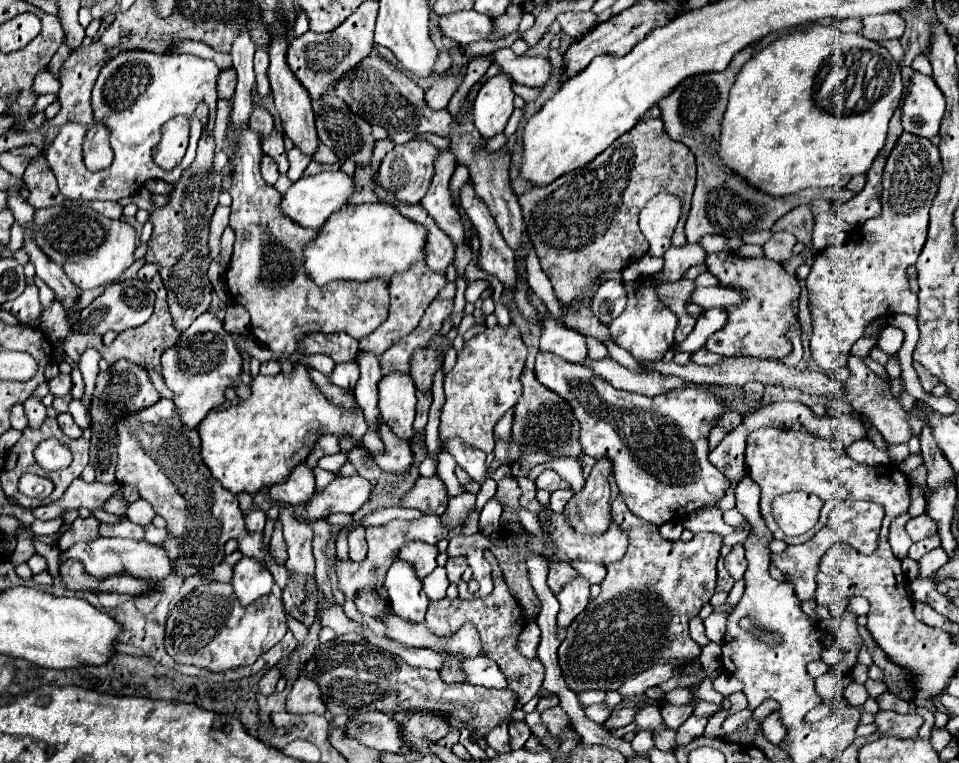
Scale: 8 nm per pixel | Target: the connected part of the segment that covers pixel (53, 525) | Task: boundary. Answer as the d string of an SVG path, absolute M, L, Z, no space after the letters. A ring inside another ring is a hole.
M36 519L31 525L31 530L36 536L51 535L59 530L63 522L64 521L62 519L55 519L50 521L41 521Z

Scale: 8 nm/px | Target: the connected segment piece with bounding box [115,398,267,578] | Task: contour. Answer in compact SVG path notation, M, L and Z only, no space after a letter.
M161 398L157 404L153 404L149 408L129 412L127 416L123 416L115 422L115 428L117 428L117 440L119 440L117 442L119 462L117 462L115 480L119 484L135 486L139 496L143 500L147 500L159 516L165 518L167 540L161 544L161 548L167 552L169 560L175 564L173 574L177 574L181 578L209 576L213 570L211 566L223 562L223 558L225 558L223 546L231 538L239 540L239 550L243 556L253 556L255 560L263 560L267 556L267 552L261 548L263 536L245 532L243 512L239 510L237 496L229 494L225 488L221 488L221 484L217 484L217 480L213 480L213 476L209 476L209 468L205 468L201 454L199 454L197 432L185 428L181 424L181 420L177 420L177 412L173 412L171 400Z

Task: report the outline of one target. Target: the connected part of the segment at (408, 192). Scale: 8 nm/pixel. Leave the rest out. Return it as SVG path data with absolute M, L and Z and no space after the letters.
M413 140L413 142L407 142L407 144L401 144L401 146L395 146L381 162L379 166L379 182L385 190L393 192L399 200L403 202L409 202L409 204L419 204L421 198L427 194L429 190L429 184L431 184L431 178L435 174L435 158L439 156L437 154L439 150L427 142L427 140Z

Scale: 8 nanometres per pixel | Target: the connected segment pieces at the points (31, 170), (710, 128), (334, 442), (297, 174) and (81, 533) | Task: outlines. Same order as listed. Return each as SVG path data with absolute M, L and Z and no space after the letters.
M39 154L37 158L31 160L31 164L27 166L25 174L23 174L25 186L29 188L31 196L29 196L29 204L33 208L45 208L45 206L53 206L53 204L65 204L65 198L61 196L55 176L49 170L43 154Z
M753 46L733 56L733 60L723 72L707 72L707 74L685 78L681 84L675 86L675 90L669 96L657 102L657 106L661 108L661 120L665 122L665 132L669 134L669 138L685 144L695 154L695 160L697 160L697 186L693 194L693 208L685 224L687 242L699 242L699 238L705 234L739 238L741 234L747 234L747 232L769 230L781 216L785 216L789 210L797 208L799 204L809 204L815 198L823 198L821 188L807 188L793 196L773 198L761 190L753 190L739 176L733 176L733 172L729 172L721 164L721 160L717 160L717 136L719 136L721 116L727 108L729 90L741 66L751 58L751 50Z
M327 434L319 436L313 450L311 450L311 456L323 456L323 454L337 454L340 452L339 439L335 435Z
M297 148L289 150L287 158L289 158L289 170L287 170L287 176L289 176L291 182L297 182L297 180L303 176L303 170L309 166L311 160L309 160L309 156L297 152Z
M95 516L89 518L77 518L71 526L69 532L65 532L65 536L59 540L59 548L65 550L69 546L73 546L75 542L89 542L97 538L97 528L99 528L99 520Z

